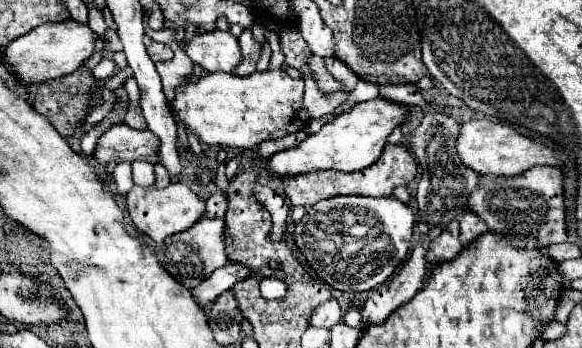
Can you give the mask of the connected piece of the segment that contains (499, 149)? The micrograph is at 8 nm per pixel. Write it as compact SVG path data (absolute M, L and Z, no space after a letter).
M475 119L463 123L463 131L457 137L457 153L463 163L479 175L493 173L503 177L515 177L535 165L561 165L561 159L557 159L555 149L543 145L537 139L517 133L511 125L493 123L489 119Z

